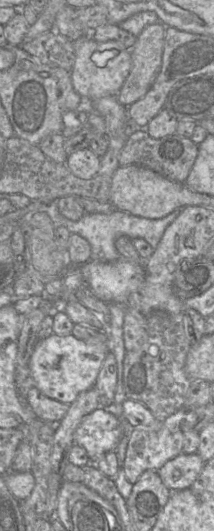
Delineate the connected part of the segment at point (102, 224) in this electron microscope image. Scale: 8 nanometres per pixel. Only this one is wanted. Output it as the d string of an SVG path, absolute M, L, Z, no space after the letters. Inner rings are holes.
M115 209L111 213L86 213L78 221L69 220L54 211L55 224L65 226L70 233L76 233L84 237L91 245L91 259L99 262L110 262L123 258L115 247L115 241L120 236L130 239L142 238L153 249L156 249L166 228L179 216L182 209L176 209L167 216L159 219L150 219L132 215Z

